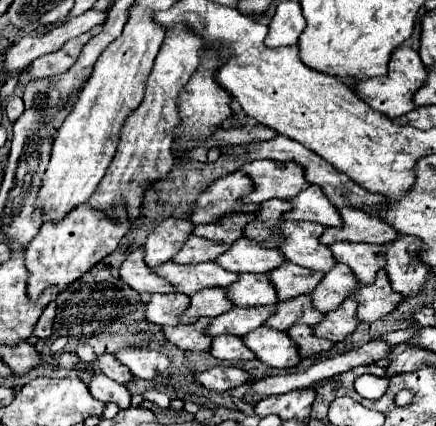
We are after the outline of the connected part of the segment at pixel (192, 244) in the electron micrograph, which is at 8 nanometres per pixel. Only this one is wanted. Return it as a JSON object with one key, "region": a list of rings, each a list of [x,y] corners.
{"region":[[[190,235],[188,241],[182,245],[182,249],[172,257],[174,263],[202,263],[202,261],[212,261],[224,251],[228,251],[230,245],[226,243],[214,243],[204,237]]]}

